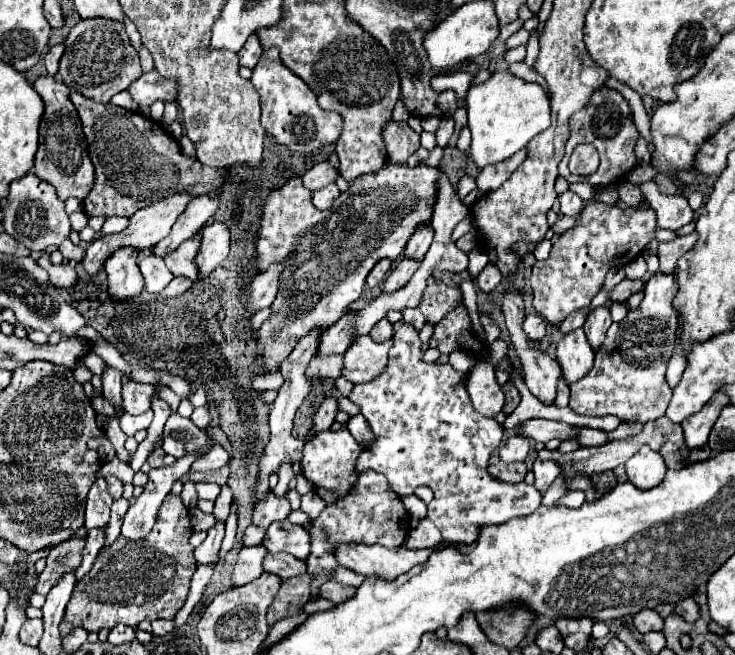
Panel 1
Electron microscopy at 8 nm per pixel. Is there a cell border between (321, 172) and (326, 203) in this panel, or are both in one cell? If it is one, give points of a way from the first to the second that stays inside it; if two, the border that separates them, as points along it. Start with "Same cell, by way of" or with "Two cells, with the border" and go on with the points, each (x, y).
Two cells, with the border (313, 192), (319, 191), (320, 189), (327, 187), (329, 184), (335, 183)

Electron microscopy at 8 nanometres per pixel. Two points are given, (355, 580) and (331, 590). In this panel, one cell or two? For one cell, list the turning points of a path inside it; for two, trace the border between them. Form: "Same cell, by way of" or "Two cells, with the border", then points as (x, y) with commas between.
Two cells, with the border (329, 580), (337, 581), (342, 585), (347, 585), (355, 588)

